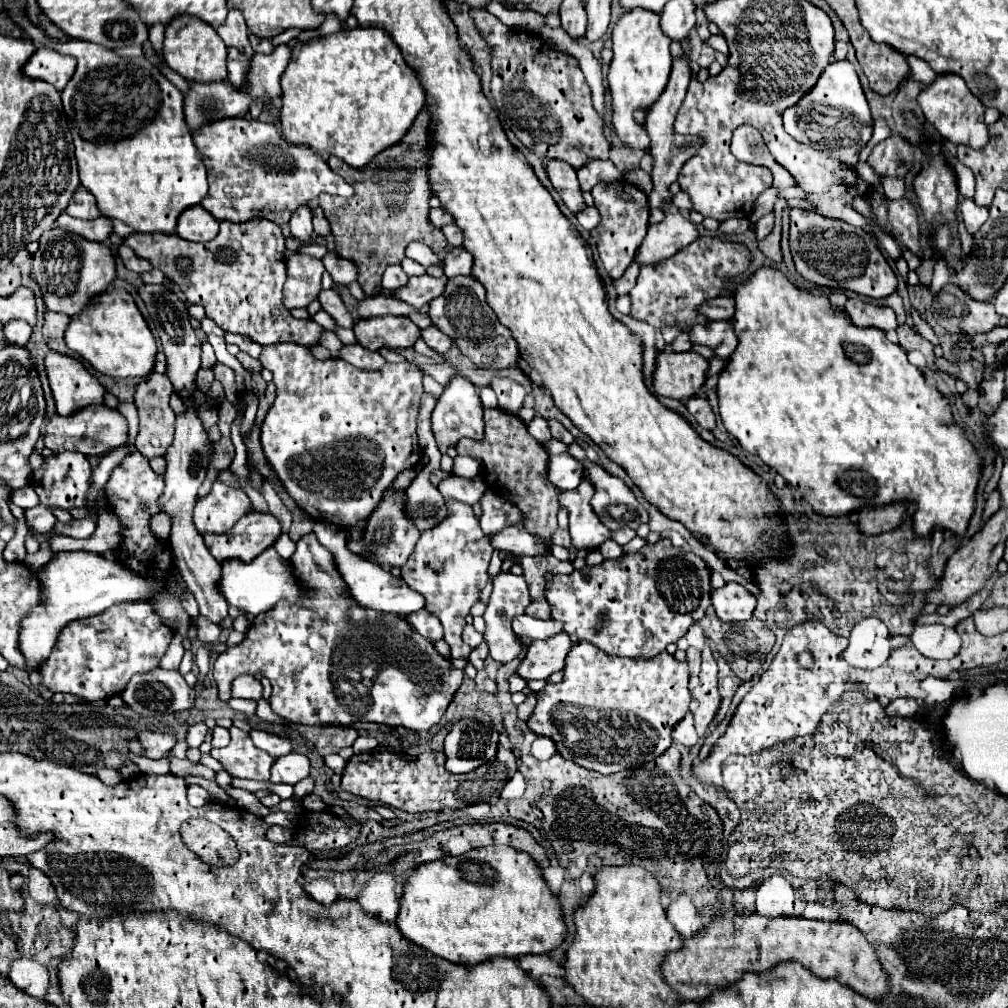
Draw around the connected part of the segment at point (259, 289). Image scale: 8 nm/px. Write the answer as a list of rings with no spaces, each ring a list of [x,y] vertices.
[[[252,218],[242,224],[222,220],[220,234],[204,244],[160,232],[128,234],[124,244],[130,246],[138,256],[150,260],[154,268],[160,268],[164,276],[182,290],[188,304],[204,306],[206,316],[212,318],[224,332],[248,336],[262,346],[276,342],[296,342],[308,348],[318,344],[320,336],[324,334],[324,328],[314,320],[296,320],[284,308],[284,236],[280,226],[266,218]]]

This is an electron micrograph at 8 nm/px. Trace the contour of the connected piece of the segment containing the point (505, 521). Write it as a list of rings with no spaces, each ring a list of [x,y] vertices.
[[[490,488],[480,498],[480,506],[482,506],[480,526],[484,534],[494,534],[506,526],[520,522],[518,508],[514,508],[514,504],[510,504],[508,500],[502,500],[502,496],[498,496],[498,492]]]

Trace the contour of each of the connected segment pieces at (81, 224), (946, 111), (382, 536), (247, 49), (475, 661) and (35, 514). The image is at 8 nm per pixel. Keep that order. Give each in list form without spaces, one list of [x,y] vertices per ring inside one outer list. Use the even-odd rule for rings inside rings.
[[[64,212],[64,214],[56,220],[56,228],[74,232],[74,234],[86,238],[86,240],[92,240],[92,242],[104,242],[104,240],[108,240],[108,234],[112,232],[112,220],[106,218],[106,216],[100,216],[100,218],[94,220],[94,222],[86,222],[86,220],[72,218],[72,216],[68,216],[68,214]]]
[[[956,74],[938,76],[926,90],[920,92],[918,102],[922,106],[924,118],[934,126],[934,130],[952,144],[966,144],[972,148],[982,148],[988,140],[988,126],[984,124],[984,104],[974,96],[966,82]]]
[[[386,494],[384,500],[380,502],[380,506],[372,512],[372,516],[368,520],[366,536],[362,540],[358,540],[358,542],[348,540],[350,550],[356,552],[356,554],[370,552],[370,556],[380,566],[400,568],[408,560],[408,556],[414,550],[414,544],[420,538],[420,532],[414,528],[414,524],[410,524],[410,520],[406,520],[406,516],[402,516],[402,500],[404,500],[404,494]]]
[[[230,10],[226,22],[218,28],[218,36],[224,40],[226,46],[238,48],[248,60],[252,60],[254,50],[252,50],[250,40],[248,40],[248,26],[246,26],[246,22],[244,22],[242,12]]]
[[[482,646],[482,648],[470,652],[468,662],[470,662],[476,670],[482,670],[482,668],[484,668],[484,660],[486,660],[486,656],[488,656],[488,654],[486,654],[486,646]]]
[[[62,452],[62,454],[52,454],[44,458],[44,464],[36,472],[32,472],[32,478],[30,478],[30,486],[34,488],[34,492],[38,492],[40,504],[30,510],[24,510],[26,522],[32,526],[32,530],[50,532],[58,522],[54,516],[54,508],[70,510],[70,508],[84,506],[88,500],[86,494],[90,490],[90,484],[92,484],[92,466],[84,454]]]

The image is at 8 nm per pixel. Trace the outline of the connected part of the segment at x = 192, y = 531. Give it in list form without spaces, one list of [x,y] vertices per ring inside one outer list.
[[[184,402],[188,406],[188,412],[182,416],[176,416],[176,436],[174,444],[166,450],[166,474],[164,474],[164,494],[158,498],[160,510],[166,512],[172,518],[172,530],[170,530],[170,550],[174,554],[174,566],[180,570],[180,576],[188,584],[188,590],[196,596],[200,614],[206,616],[210,622],[220,622],[228,616],[228,604],[214,592],[214,580],[218,580],[218,562],[214,556],[210,556],[202,534],[196,530],[192,520],[192,510],[198,498],[198,486],[204,482],[210,446],[212,442],[206,436],[206,430],[202,428],[198,416],[194,414],[194,404]]]

